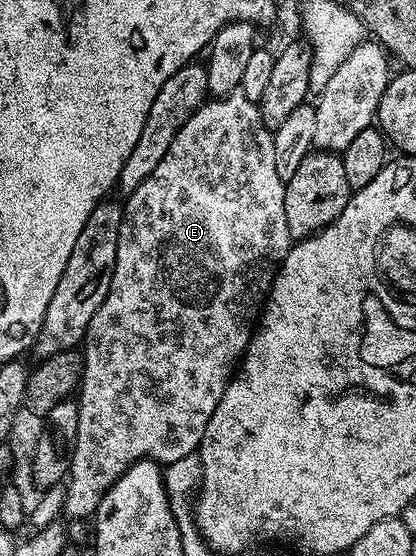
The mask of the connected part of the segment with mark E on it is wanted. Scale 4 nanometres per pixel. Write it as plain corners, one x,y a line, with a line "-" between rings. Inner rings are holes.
237,91
230,94
228,97
205,100
204,104
200,106
200,110
182,127
182,131
178,131
178,135
174,135
174,143
170,143
170,151
166,151
166,155
162,155
162,163
158,163
158,167
154,167
154,172
150,174
150,179
146,179
134,192
127,194
126,200
123,202
124,218
122,219
122,227
118,231
118,259
114,263
114,275
110,279
110,291
106,295
106,299
102,299
102,307
98,307
98,311
94,311
94,319
90,319
90,327
86,327
86,335
82,342
83,372
80,374
80,384
78,388
78,400
80,402
80,410
78,411
78,443
74,443
74,459
72,460
72,466
66,478
66,484
63,486
65,491
63,512
67,514
67,516
91,518
96,512
102,495
106,495
108,488
110,488
134,462
149,460
157,463
165,463
182,459
183,456
190,456
199,450
200,440
206,431
206,423
210,423
210,415
214,415
214,407
218,407
218,403
222,399
222,395
226,391
229,381
232,380
238,366
241,364
244,352
248,350
248,344
252,338
254,326
257,324
258,318
263,310
268,290
272,288
272,279
275,277
277,269
280,268
280,263
283,261
284,256
288,254
289,249
291,249
294,244
294,239
290,235
290,227
286,227
285,181
278,175
278,159
274,155
274,139
272,135
273,130
266,127
264,114
260,112
259,104
250,99
246,99
244,93

